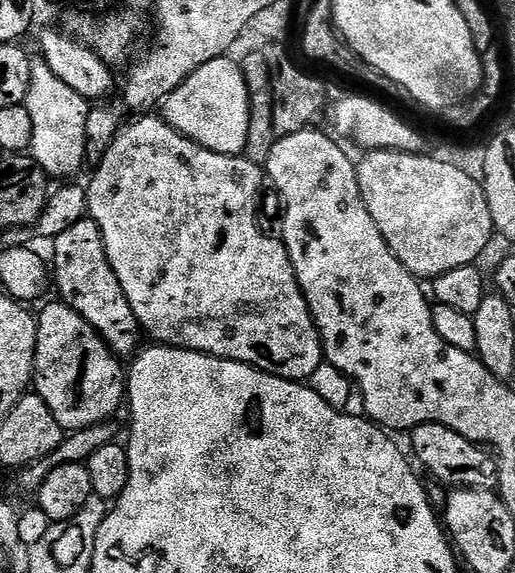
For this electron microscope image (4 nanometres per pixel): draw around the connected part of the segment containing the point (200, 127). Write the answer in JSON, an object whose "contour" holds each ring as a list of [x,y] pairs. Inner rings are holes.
{"contour":[[[229,56],[203,64],[177,90],[163,101],[165,123],[199,143],[203,148],[220,154],[240,155],[247,144],[249,94],[244,73]]]}

